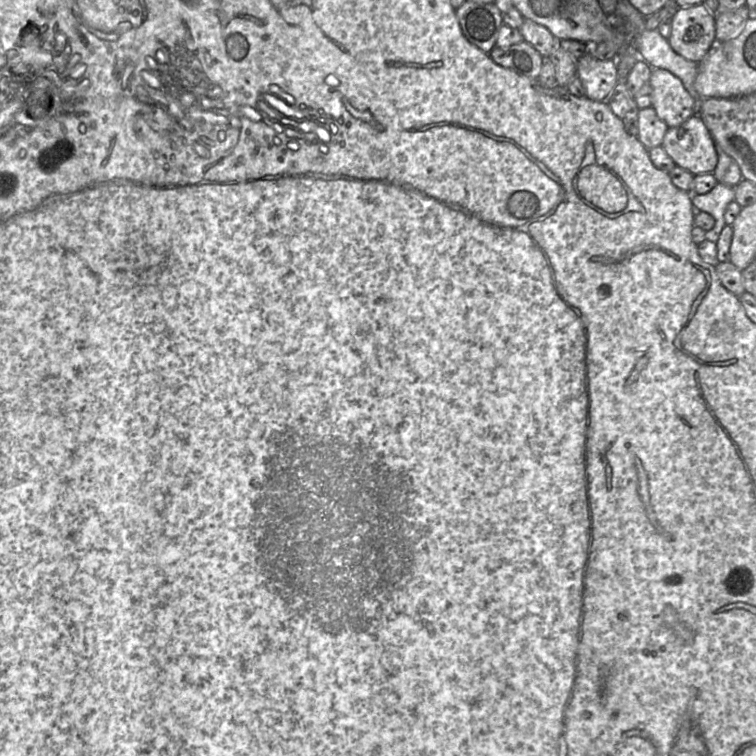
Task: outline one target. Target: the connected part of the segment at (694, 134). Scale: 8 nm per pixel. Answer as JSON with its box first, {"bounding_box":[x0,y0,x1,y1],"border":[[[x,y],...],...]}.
{"bounding_box":[661,114,718,176],"border":[[[698,114],[680,126],[669,127],[661,147],[676,166],[694,176],[713,173],[718,163],[715,141]]]}

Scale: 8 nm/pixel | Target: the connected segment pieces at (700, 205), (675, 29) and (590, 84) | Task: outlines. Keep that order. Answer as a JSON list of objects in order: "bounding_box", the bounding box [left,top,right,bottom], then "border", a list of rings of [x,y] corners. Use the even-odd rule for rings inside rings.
[{"bounding_box":[692,183,735,243],"border":[[[717,183],[705,194],[692,194],[694,210],[710,214],[715,219],[712,229],[706,232],[705,240],[717,243],[720,233],[726,226],[725,211],[727,206],[735,200],[735,187]]]},{"bounding_box":[668,4,715,63],"border":[[[698,4],[676,9],[668,42],[678,55],[699,63],[714,45],[715,35],[715,15],[704,4]]]},{"bounding_box":[576,53,618,101],"border":[[[586,53],[577,60],[576,74],[585,90],[585,97],[595,101],[607,101],[618,83],[616,60],[599,60],[590,53]]]}]

